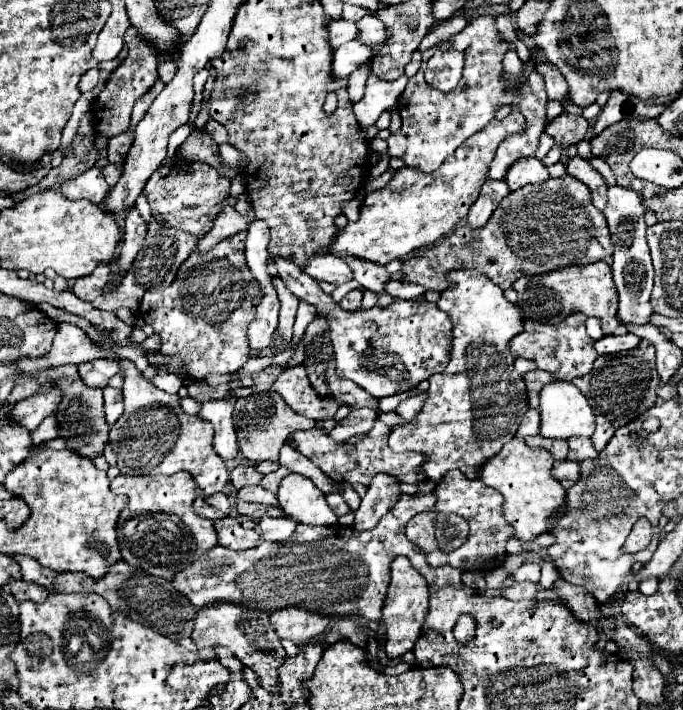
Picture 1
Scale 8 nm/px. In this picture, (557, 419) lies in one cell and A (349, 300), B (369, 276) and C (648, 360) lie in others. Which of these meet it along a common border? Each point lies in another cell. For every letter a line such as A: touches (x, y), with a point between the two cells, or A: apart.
A: apart
B: apart
C: touches (588, 404)

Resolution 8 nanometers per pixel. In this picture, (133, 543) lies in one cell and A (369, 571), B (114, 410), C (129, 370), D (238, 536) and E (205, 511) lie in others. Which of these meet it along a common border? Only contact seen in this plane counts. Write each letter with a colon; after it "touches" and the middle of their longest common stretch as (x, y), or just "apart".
A: touches (192, 561)
B: apart
C: touches (166, 475)
D: touches (216, 533)
E: touches (198, 513)

